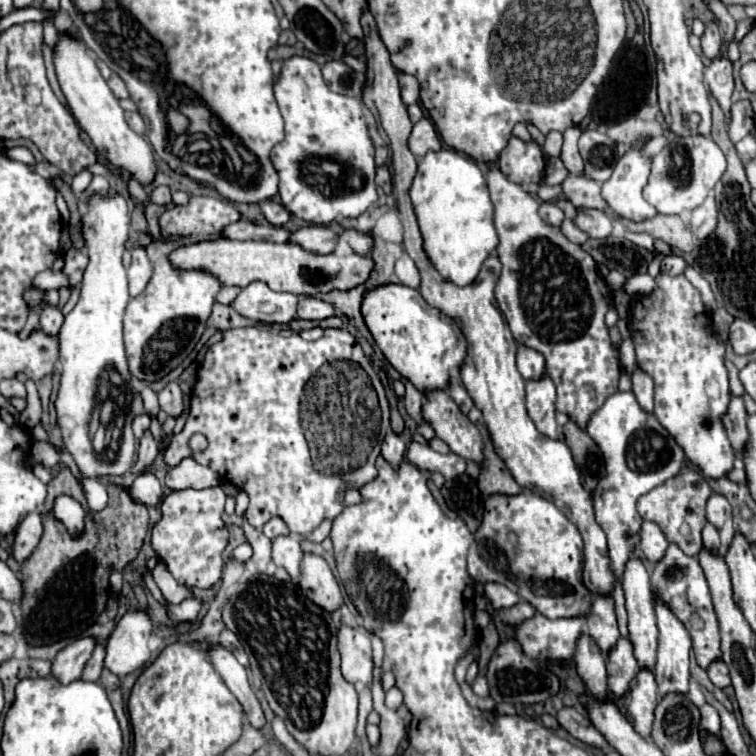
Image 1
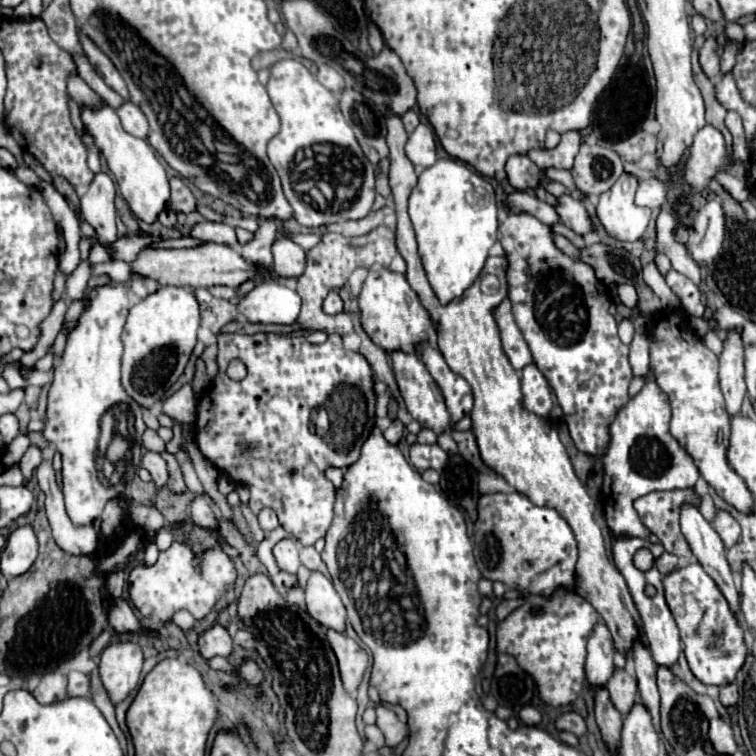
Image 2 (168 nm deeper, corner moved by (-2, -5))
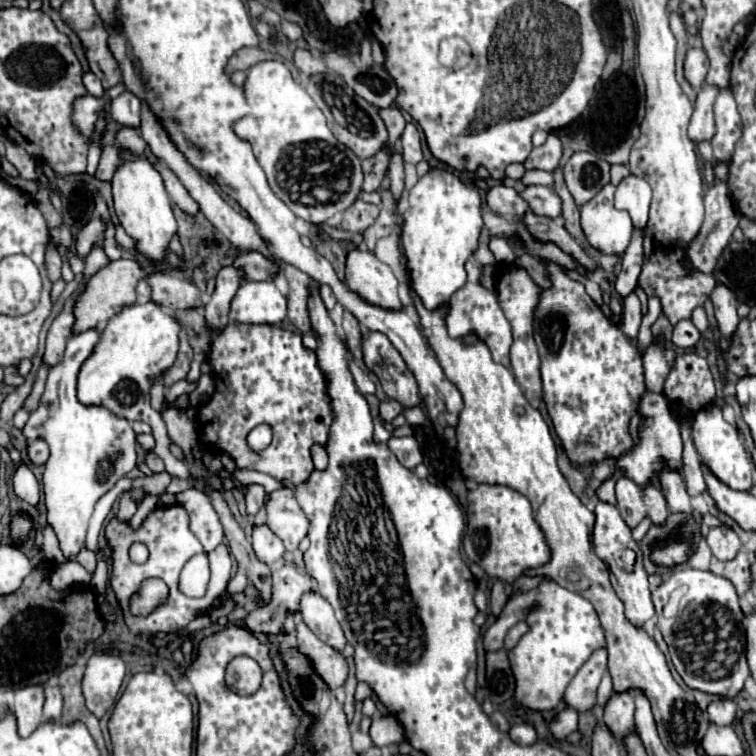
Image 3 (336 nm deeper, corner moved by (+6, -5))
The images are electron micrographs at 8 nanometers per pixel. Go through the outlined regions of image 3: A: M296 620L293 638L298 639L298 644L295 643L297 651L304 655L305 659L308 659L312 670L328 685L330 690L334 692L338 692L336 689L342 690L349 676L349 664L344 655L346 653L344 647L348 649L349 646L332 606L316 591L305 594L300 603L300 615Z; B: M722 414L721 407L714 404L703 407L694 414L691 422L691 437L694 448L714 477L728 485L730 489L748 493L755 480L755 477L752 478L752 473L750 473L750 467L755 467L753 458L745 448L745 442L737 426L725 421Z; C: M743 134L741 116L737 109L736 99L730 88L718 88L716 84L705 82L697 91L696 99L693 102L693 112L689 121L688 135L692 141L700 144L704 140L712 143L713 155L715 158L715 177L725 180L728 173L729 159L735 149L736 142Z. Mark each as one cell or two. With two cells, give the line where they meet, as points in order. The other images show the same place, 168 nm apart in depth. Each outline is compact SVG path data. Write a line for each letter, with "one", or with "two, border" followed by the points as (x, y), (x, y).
A: two, border (299, 615), (303, 622), (321, 640), (343, 654)
B: one
C: two, border (721, 88), (715, 96), (712, 107), (715, 130), (711, 140)

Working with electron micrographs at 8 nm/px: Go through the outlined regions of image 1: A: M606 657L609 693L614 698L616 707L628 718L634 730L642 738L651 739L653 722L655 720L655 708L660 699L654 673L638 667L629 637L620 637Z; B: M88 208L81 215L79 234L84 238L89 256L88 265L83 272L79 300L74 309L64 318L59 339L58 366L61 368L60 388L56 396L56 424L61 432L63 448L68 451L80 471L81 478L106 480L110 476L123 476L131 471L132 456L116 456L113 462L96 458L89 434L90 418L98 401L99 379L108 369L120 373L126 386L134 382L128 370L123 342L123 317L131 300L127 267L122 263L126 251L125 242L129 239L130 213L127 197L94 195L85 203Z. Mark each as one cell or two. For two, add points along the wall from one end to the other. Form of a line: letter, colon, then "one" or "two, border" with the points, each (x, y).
A: two, border (640, 668), (627, 685), (625, 691), (615, 700)
B: one

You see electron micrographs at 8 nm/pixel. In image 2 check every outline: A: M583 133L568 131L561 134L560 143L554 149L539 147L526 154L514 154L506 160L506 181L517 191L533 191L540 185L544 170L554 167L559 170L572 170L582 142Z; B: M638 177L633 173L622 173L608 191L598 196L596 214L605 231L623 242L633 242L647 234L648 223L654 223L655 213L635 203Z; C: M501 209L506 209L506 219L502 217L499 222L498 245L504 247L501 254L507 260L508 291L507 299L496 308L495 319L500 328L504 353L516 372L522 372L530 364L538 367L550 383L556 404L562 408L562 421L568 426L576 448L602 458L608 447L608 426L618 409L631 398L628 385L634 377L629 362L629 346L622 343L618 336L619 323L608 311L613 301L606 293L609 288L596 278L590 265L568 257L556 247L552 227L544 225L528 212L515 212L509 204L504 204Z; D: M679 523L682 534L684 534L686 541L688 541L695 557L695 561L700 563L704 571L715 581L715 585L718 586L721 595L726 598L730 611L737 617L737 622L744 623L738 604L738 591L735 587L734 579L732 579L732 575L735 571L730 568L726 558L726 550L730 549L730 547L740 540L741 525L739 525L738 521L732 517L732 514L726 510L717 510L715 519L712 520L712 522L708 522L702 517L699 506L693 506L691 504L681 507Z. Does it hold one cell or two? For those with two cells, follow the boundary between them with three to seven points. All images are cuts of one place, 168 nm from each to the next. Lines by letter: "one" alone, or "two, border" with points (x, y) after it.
A: two, border (524, 154), (534, 162), (543, 170)
B: one
C: two, border (507, 299), (510, 304), (512, 318), (529, 348), (533, 363)
D: two, border (711, 522), (711, 527), (718, 535), (725, 550)

